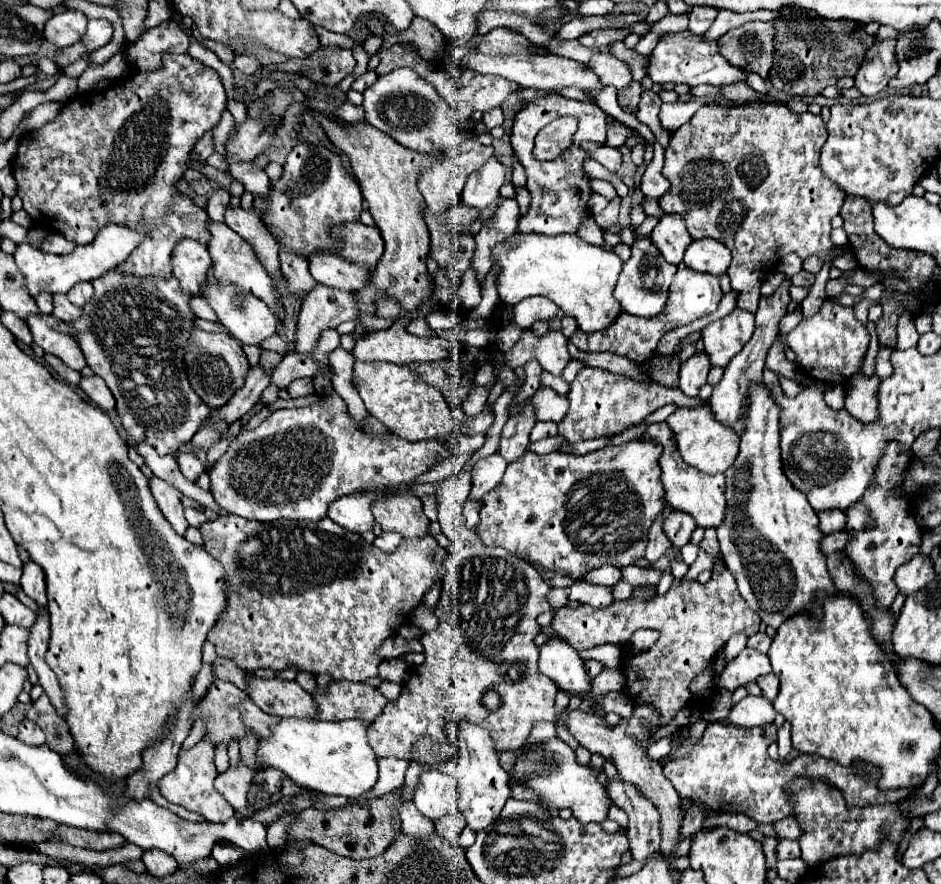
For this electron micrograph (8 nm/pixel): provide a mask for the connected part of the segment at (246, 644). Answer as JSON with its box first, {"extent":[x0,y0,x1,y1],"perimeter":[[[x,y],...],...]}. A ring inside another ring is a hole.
{"extent":[200,516,448,682],"perimeter":[[[222,516],[212,522],[204,522],[200,526],[200,534],[204,538],[204,548],[210,552],[222,566],[224,566],[224,580],[228,588],[228,600],[226,608],[218,616],[216,626],[208,632],[208,640],[216,646],[218,656],[228,658],[238,664],[238,668],[254,672],[258,668],[274,668],[274,670],[284,670],[288,666],[298,666],[304,672],[310,672],[314,676],[318,674],[330,674],[334,680],[352,680],[352,682],[364,682],[372,676],[376,676],[378,670],[378,660],[374,658],[374,652],[380,648],[380,644],[390,638],[404,622],[406,614],[410,614],[424,598],[424,594],[444,578],[444,558],[448,556],[446,548],[442,548],[432,536],[424,538],[406,538],[400,542],[398,550],[392,554],[386,554],[382,550],[376,550],[376,546],[368,544],[362,540],[360,534],[348,532],[340,528],[336,522],[330,518],[322,518],[318,522],[308,522],[308,520],[274,520],[274,522],[258,522],[258,520],[246,520],[242,516]]]}

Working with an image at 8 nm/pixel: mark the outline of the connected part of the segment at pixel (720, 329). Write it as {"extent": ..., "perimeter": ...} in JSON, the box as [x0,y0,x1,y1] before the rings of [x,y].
{"extent":[702,308,754,368],"perimeter":[[[736,308],[732,314],[708,324],[702,330],[704,352],[710,358],[710,366],[726,368],[732,356],[736,356],[754,334],[754,314]]]}

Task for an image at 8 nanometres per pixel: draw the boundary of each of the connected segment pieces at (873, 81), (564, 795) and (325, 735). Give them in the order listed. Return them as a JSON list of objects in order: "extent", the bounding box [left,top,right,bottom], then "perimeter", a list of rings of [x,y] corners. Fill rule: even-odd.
[{"extent":[856,38,898,96],"perimeter":[[[896,38],[874,40],[864,54],[864,62],[856,72],[856,88],[862,96],[876,96],[878,92],[884,92],[888,82],[898,74],[894,46]]]},{"extent":[512,738,612,824],"perimeter":[[[552,738],[548,740],[548,744],[538,746],[536,750],[528,754],[524,752],[522,756],[524,758],[516,762],[512,776],[526,782],[530,778],[528,786],[532,786],[546,800],[546,804],[552,804],[556,808],[570,808],[582,824],[588,824],[588,822],[600,824],[602,820],[608,818],[608,808],[612,800],[608,798],[604,786],[596,780],[592,770],[576,762],[576,754],[568,744],[564,744],[558,738]]]},{"extent":[256,718,378,798],"perimeter":[[[284,718],[272,726],[272,736],[256,750],[256,770],[282,770],[296,784],[314,792],[356,798],[368,792],[378,780],[376,754],[366,740],[366,726],[356,720],[320,722],[306,718]]]}]

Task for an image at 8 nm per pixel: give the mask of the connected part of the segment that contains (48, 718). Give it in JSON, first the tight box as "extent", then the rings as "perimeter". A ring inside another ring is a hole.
{"extent":[28,694,74,756],"perimeter":[[[42,694],[34,704],[32,708],[28,710],[28,720],[36,722],[44,734],[46,734],[46,744],[58,752],[60,756],[66,756],[66,754],[72,754],[74,752],[74,742],[72,742],[72,736],[70,736],[70,730],[68,730],[68,724],[64,722],[64,718],[56,712],[56,708],[52,706],[50,698],[46,694]]]}

